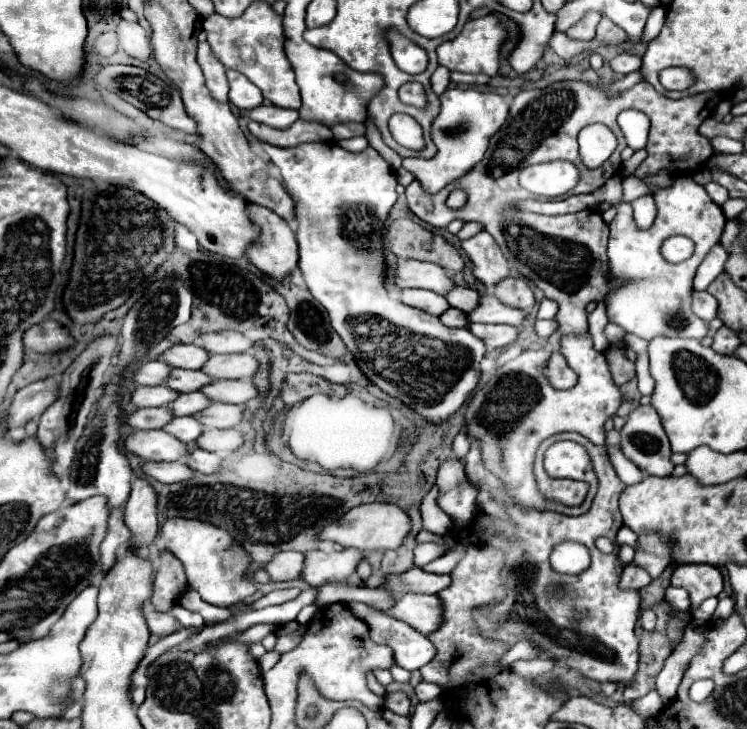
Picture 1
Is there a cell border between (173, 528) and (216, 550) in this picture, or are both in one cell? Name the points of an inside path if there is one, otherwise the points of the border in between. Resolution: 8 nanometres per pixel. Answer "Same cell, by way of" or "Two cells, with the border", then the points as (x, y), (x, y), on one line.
Same cell, by way of (194, 544)

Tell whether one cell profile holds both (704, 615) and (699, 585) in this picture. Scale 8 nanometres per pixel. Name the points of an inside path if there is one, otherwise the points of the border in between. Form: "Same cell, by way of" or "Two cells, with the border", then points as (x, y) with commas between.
Two cells, with the border (692, 612), (695, 609), (698, 609), (699, 605), (701, 605), (701, 603), (703, 603), (705, 599), (718, 597)

